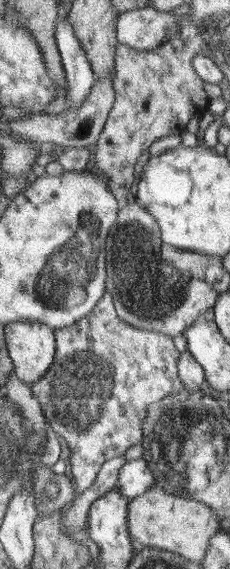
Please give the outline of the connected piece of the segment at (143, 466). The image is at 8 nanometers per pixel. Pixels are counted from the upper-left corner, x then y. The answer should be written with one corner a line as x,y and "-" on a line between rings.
144,457
131,459
124,464
119,472
117,490
130,500
136,496
146,494
147,490
157,485
156,476
148,466

